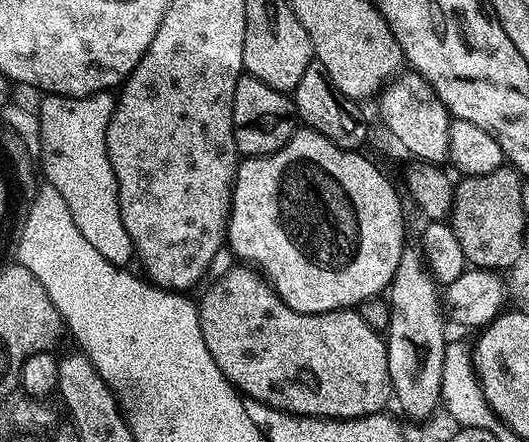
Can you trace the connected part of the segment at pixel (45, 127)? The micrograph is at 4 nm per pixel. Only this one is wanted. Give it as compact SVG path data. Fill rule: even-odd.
M109 92L88 97L46 95L37 111L40 123L40 173L68 203L68 211L80 227L80 235L114 265L129 266L135 260L134 244L124 231L118 202L118 180L106 150L106 132L115 98Z

